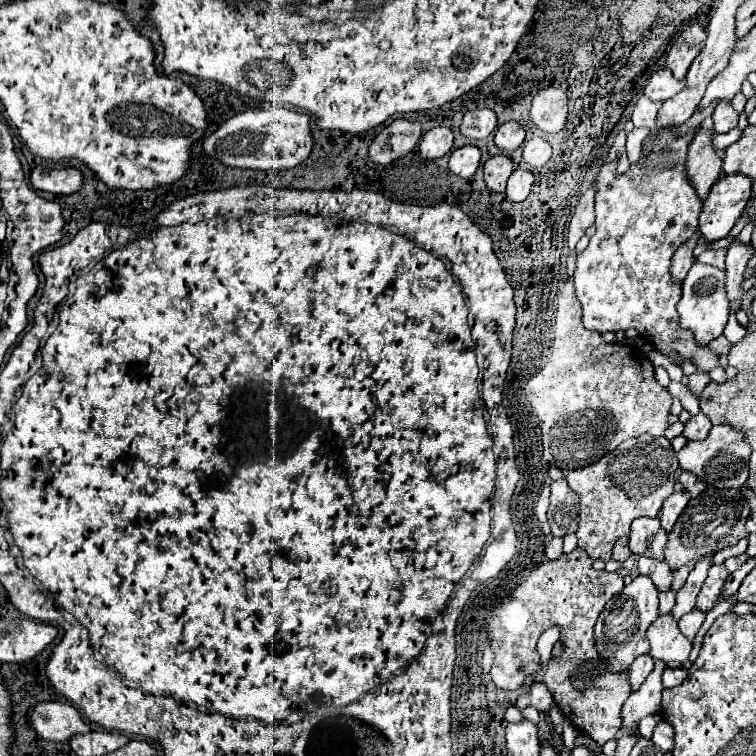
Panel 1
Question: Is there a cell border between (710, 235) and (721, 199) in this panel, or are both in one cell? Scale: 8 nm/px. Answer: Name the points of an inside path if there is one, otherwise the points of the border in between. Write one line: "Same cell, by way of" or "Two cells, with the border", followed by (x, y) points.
Same cell, by way of (720, 226)

